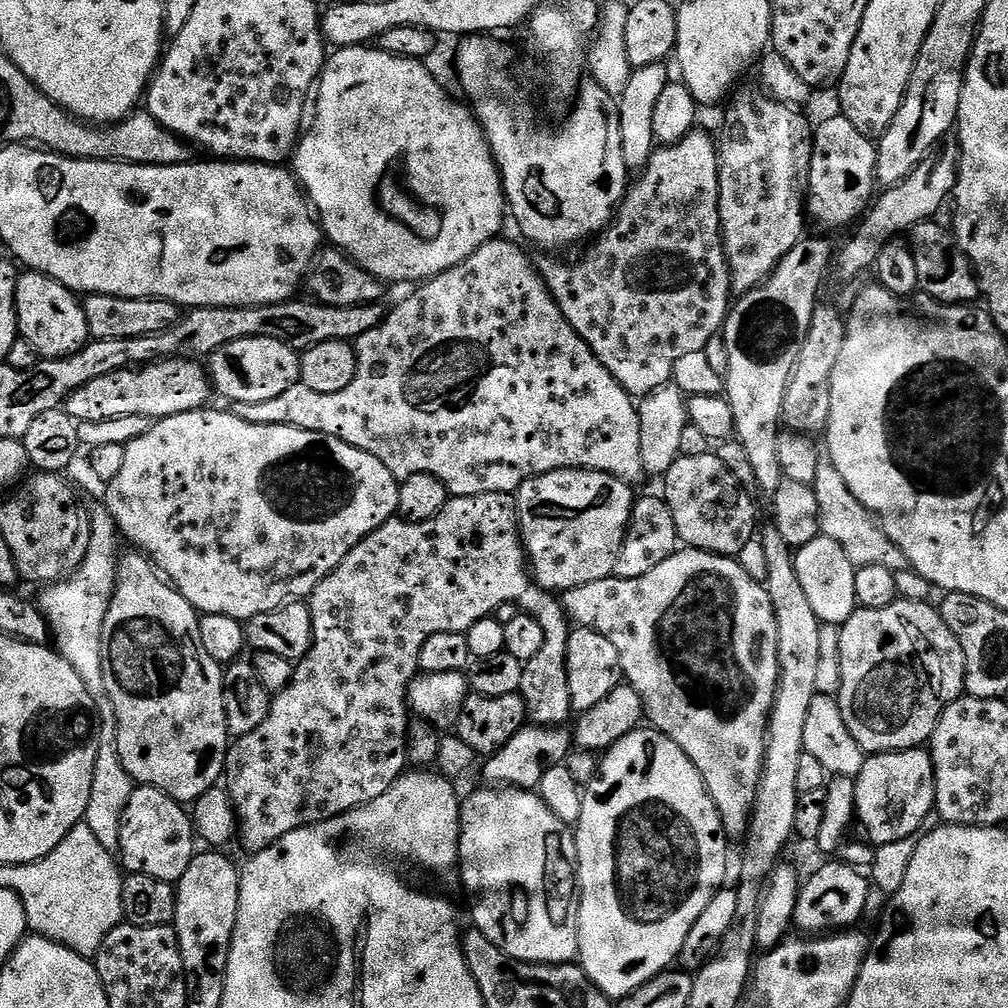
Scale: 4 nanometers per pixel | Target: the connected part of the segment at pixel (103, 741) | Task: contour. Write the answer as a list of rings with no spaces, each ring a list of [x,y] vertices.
[[[97,506],[91,509],[90,525],[92,537],[80,567],[67,577],[59,586],[48,586],[38,599],[38,607],[48,620],[48,627],[54,640],[57,640],[59,655],[63,656],[70,666],[86,682],[86,690],[93,699],[96,717],[100,726],[100,742],[98,758],[95,760],[94,782],[91,783],[90,802],[84,823],[92,830],[98,842],[110,853],[115,853],[120,846],[121,818],[132,797],[134,781],[116,755],[117,718],[112,715],[114,704],[104,685],[102,674],[102,634],[108,607],[112,596],[116,593],[116,565],[118,551],[116,540],[118,533],[116,523],[107,508]]]

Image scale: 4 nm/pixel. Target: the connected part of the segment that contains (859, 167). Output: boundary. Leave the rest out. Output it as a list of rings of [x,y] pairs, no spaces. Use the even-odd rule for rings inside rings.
[[[842,114],[828,116],[821,124],[815,125],[812,133],[812,157],[808,171],[808,186],[806,189],[806,216],[820,228],[844,228],[857,221],[873,201],[872,190],[877,189],[876,167],[878,154],[877,141],[869,133],[858,130],[850,118]]]

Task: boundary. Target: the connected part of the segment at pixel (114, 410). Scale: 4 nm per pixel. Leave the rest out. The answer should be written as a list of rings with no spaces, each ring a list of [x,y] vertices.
[[[160,358],[135,370],[117,370],[94,378],[68,397],[66,411],[77,422],[102,422],[123,416],[147,416],[149,421],[155,422],[165,416],[195,412],[209,403],[208,395],[213,395],[214,389],[205,365],[203,368],[192,360],[195,359]]]

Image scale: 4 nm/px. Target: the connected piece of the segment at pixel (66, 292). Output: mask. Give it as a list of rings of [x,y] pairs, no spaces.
[[[24,270],[19,273],[16,282],[16,321],[20,324],[19,335],[23,343],[25,340],[30,347],[37,348],[40,351],[39,355],[44,358],[71,356],[90,339],[81,297],[71,292],[65,284],[59,284],[54,278],[35,270]]]

